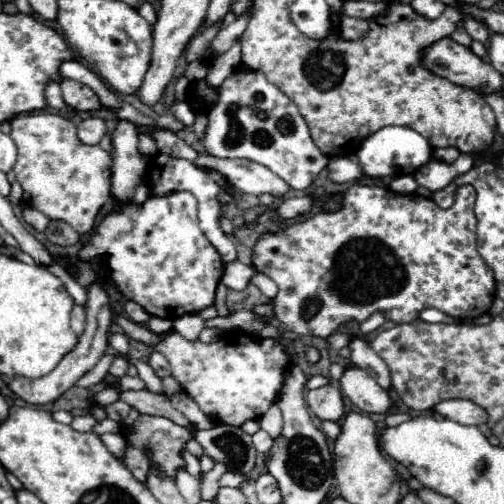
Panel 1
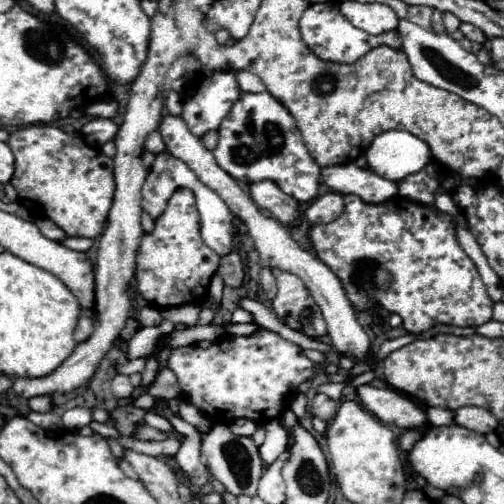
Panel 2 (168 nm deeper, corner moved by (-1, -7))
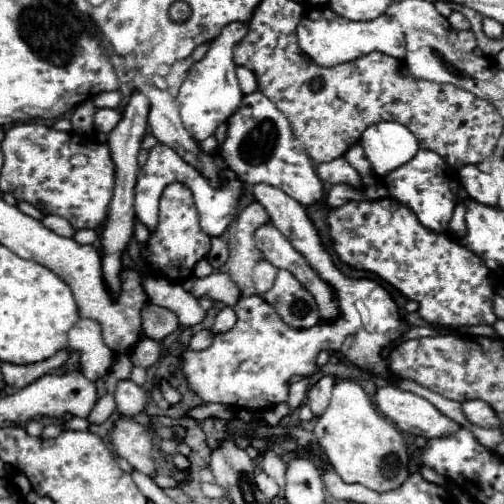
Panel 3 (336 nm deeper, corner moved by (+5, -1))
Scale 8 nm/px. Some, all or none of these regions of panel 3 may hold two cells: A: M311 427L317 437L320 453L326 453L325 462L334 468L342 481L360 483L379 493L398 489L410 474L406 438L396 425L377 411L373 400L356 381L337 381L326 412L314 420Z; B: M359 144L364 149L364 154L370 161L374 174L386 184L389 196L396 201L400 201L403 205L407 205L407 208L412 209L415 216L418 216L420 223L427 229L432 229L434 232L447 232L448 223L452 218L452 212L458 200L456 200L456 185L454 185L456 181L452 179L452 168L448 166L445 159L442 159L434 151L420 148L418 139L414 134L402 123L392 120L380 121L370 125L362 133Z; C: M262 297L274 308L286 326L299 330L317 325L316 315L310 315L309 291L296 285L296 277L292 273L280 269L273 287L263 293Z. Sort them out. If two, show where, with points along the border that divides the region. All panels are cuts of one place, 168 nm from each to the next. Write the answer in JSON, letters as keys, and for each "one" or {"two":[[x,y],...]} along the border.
{"A":"one","B":{"two":[[420,148],[409,160],[390,171],[382,179]]},"C":"one"}

